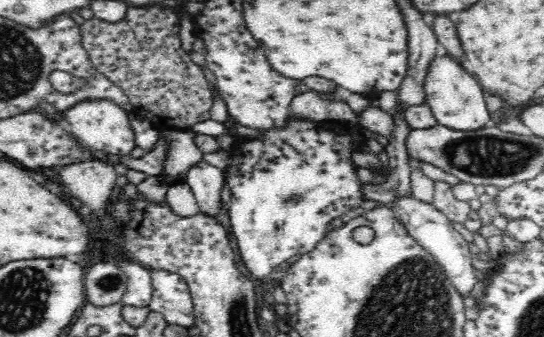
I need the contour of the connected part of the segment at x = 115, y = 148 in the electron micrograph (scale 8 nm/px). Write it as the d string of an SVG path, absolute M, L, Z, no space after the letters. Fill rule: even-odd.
M96 97L96 100L80 100L78 104L70 105L68 110L58 113L59 119L65 124L66 130L86 149L96 150L103 154L129 154L136 145L132 127L128 123L128 114L120 105L113 104L106 97Z

